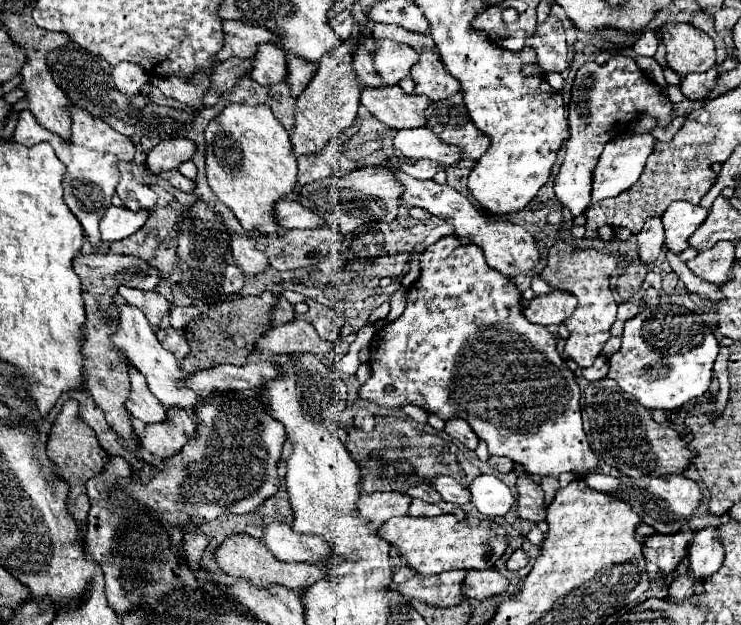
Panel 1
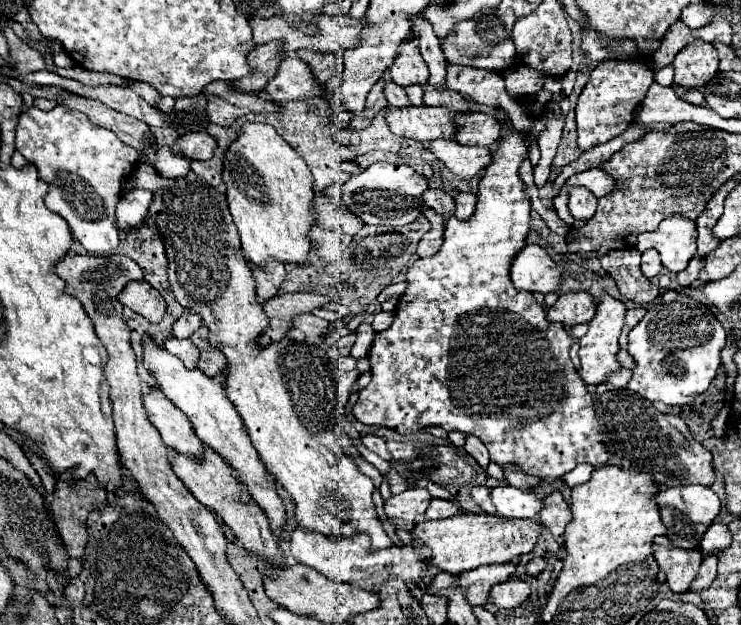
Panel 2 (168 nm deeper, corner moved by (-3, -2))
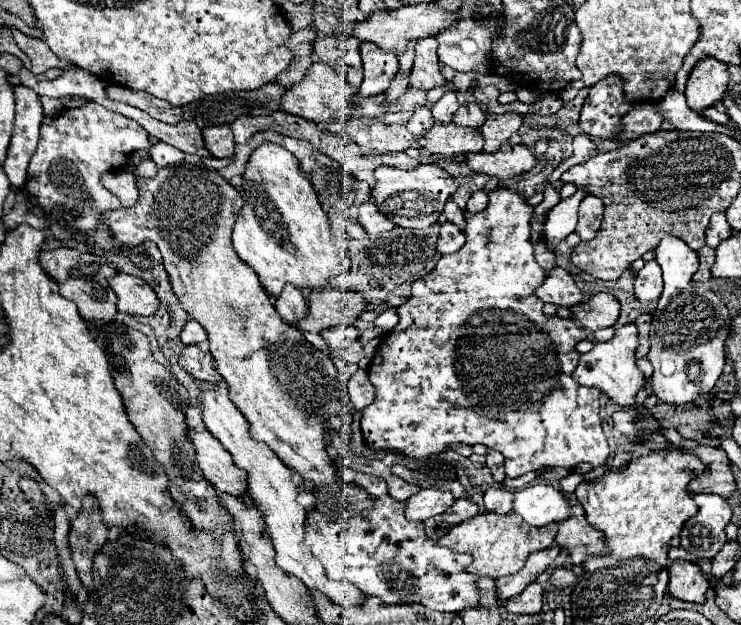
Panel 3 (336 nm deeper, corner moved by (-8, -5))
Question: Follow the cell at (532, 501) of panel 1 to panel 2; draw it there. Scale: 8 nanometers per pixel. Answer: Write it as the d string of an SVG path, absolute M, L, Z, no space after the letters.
M554 491L552 495L548 495L544 499L544 507L538 515L538 519L544 523L544 527L554 535L554 539L564 545L564 529L566 525L572 521L572 511L568 507L568 503L564 501L562 493Z

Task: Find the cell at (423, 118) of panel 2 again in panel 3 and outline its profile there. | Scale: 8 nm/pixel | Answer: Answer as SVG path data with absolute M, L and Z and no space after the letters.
M433 122L431 130L427 130L425 136L417 136L415 140L431 154L457 156L483 150L483 138L477 128L463 128L453 122Z

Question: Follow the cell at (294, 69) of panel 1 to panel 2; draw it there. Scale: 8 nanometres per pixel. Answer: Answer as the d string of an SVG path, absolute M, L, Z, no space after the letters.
M298 49L296 55L312 67L312 73L314 77L320 79L320 83L328 83L334 75L338 75L344 69L344 61L340 53L320 53L310 49Z

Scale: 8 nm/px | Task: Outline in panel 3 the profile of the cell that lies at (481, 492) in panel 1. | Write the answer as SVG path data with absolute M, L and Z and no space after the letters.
M539 482L515 492L513 512L531 526L545 526L549 522L567 518L571 508L559 490Z

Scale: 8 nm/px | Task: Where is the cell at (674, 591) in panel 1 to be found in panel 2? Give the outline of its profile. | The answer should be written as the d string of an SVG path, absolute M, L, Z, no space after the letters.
M706 555L704 561L702 561L702 565L700 565L700 571L698 571L698 575L696 575L696 581L694 581L692 589L694 589L694 591L706 589L706 587L714 581L716 569L718 569L718 557L716 557L716 555Z

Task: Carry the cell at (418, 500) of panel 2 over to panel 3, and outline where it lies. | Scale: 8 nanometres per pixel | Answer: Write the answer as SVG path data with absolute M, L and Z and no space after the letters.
M421 488L417 494L405 500L405 518L425 522L431 516L443 514L455 502L451 492L439 488Z

